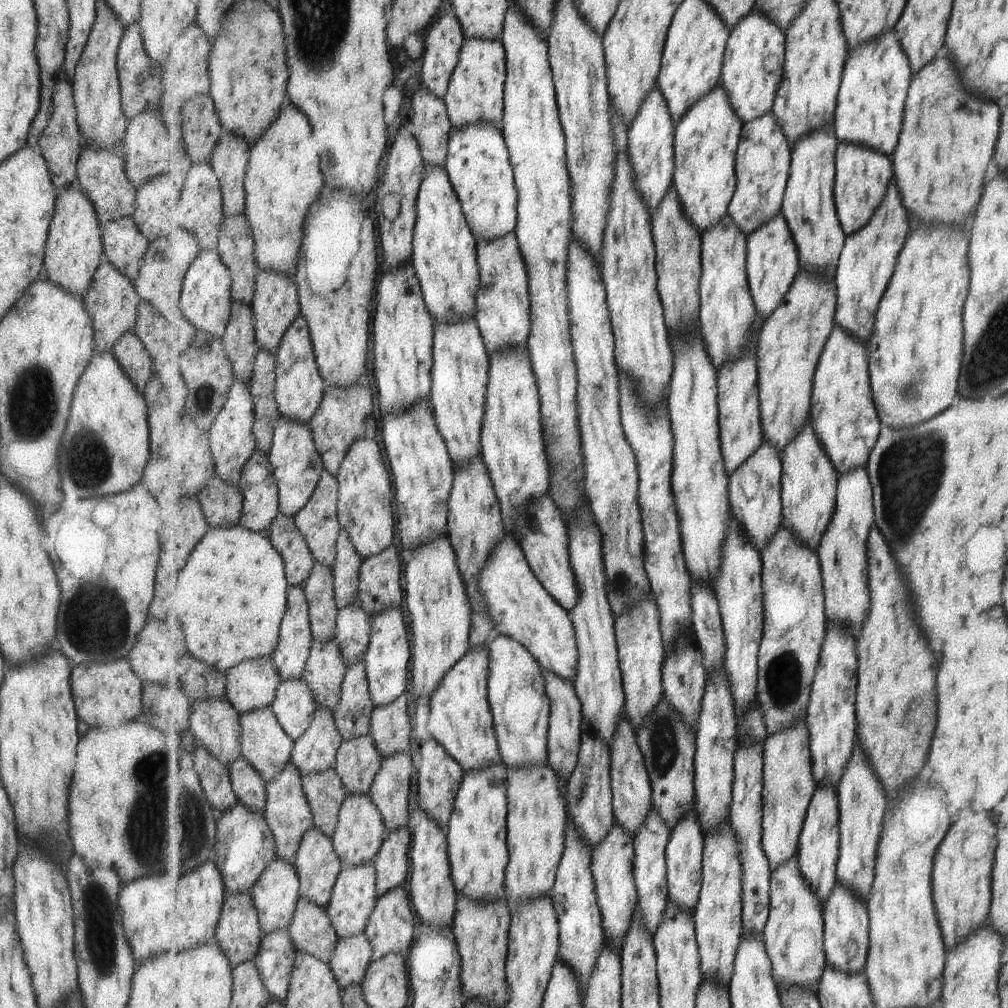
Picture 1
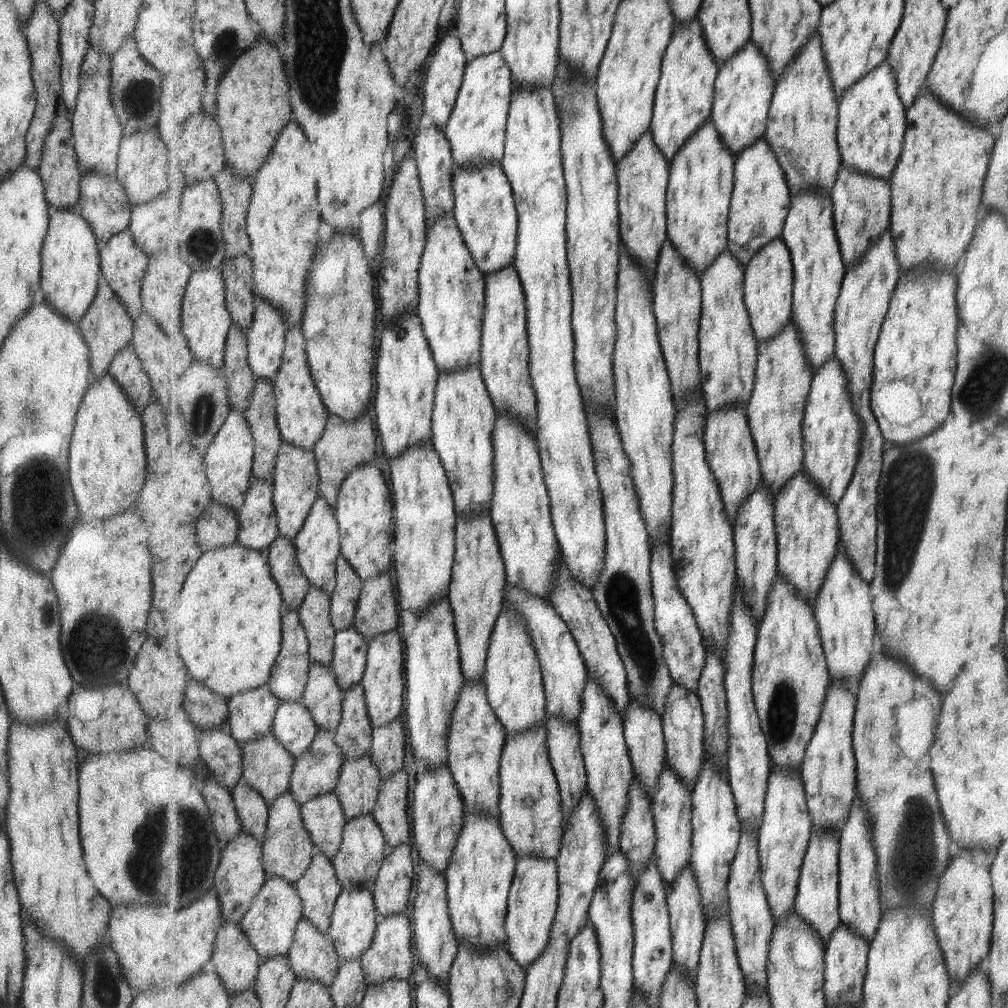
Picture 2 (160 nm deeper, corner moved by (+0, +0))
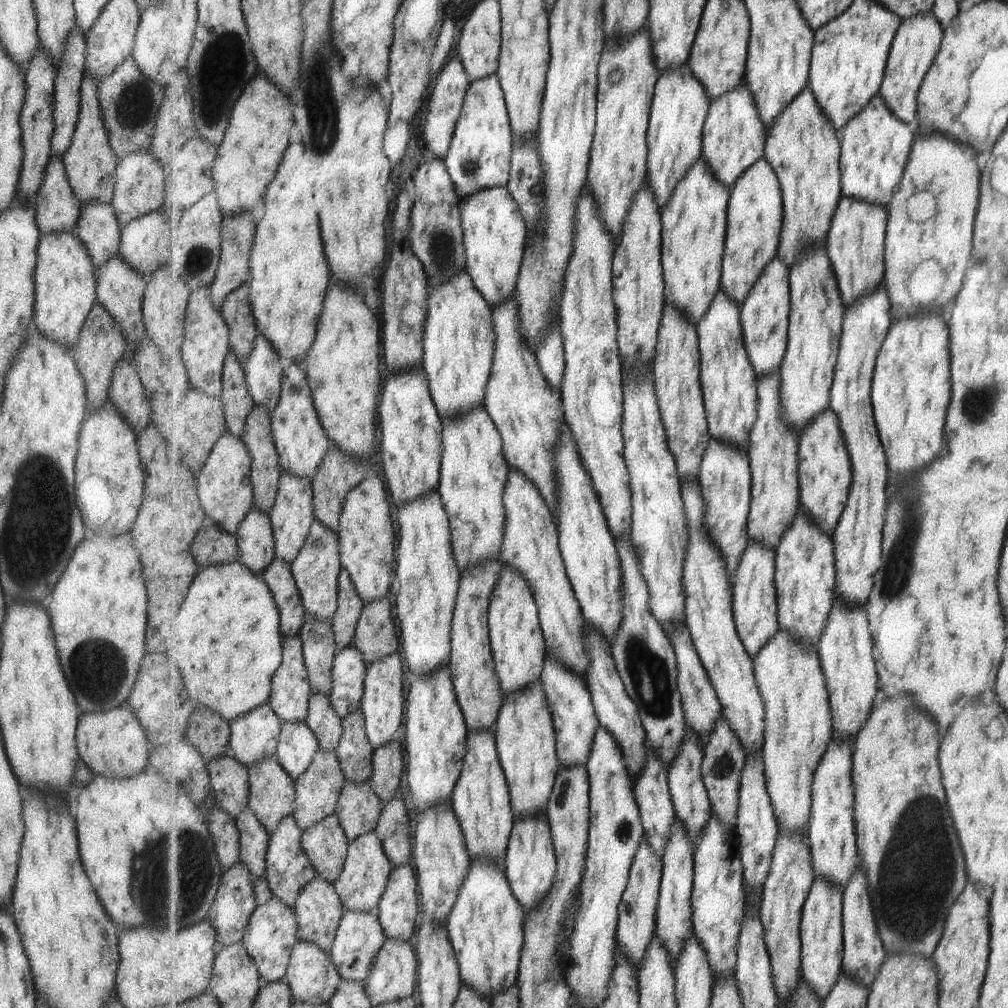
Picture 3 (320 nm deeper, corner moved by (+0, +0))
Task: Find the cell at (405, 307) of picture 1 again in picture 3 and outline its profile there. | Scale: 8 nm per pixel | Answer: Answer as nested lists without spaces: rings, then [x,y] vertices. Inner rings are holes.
[[[423,366],[416,371],[406,371],[396,375],[388,375],[383,389],[383,400],[379,403],[380,430],[382,443],[382,460],[388,489],[391,491],[393,502],[399,508],[410,502],[435,493],[440,485],[442,476],[443,423],[434,403],[428,378]]]

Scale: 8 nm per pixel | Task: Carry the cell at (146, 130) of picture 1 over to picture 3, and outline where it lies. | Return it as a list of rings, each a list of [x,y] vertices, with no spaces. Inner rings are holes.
[[[149,152],[129,153],[126,157],[117,161],[114,168],[114,179],[110,205],[114,210],[120,228],[141,215],[161,208],[164,195],[162,166]]]

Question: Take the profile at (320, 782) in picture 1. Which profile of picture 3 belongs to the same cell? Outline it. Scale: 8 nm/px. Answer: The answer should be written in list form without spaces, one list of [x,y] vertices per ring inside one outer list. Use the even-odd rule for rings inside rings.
[[[337,814],[302,834],[302,847],[317,876],[335,884],[346,866],[349,842]]]

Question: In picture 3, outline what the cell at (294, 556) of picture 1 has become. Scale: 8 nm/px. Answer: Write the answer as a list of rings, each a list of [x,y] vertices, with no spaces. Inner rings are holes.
[[[276,558],[262,577],[280,608],[282,635],[299,637],[307,614],[291,566]]]

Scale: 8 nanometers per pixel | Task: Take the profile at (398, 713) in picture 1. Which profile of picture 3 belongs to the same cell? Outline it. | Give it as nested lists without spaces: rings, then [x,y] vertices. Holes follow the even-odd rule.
[[[393,740],[389,745],[374,751],[374,773],[370,778],[373,790],[382,799],[382,805],[394,800],[404,787],[403,770],[405,756],[399,741]]]

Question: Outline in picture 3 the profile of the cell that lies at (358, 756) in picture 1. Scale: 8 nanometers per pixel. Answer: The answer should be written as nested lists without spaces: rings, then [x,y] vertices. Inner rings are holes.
[[[346,781],[338,802],[337,815],[348,842],[377,830],[383,809],[382,799],[369,781],[359,785]]]

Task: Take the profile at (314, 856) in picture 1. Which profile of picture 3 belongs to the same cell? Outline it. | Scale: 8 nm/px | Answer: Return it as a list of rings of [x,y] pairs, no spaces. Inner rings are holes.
[[[316,876],[314,881],[303,890],[294,908],[298,918],[298,938],[316,944],[329,955],[334,948],[338,928],[342,924],[345,908],[334,884],[321,876]]]

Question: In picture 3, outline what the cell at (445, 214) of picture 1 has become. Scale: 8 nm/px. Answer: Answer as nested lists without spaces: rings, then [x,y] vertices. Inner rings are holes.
[[[467,270],[440,287],[430,288],[428,313],[430,316],[426,320],[422,366],[428,378],[434,403],[438,406],[440,418],[443,420],[459,417],[485,406],[498,336],[494,329],[493,308],[475,288]]]

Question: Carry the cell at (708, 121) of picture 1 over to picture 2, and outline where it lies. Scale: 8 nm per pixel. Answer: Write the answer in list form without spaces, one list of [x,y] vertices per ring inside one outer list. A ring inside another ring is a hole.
[[[710,118],[683,145],[670,166],[668,238],[686,265],[701,279],[730,244],[730,204],[734,193],[735,165],[735,155],[726,148]]]

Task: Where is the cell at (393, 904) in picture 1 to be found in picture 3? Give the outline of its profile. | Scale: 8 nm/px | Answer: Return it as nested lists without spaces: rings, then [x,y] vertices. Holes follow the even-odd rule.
[[[387,939],[372,964],[372,973],[365,984],[365,990],[371,999],[372,1006],[378,1007],[387,1003],[403,1001],[415,994],[417,986],[417,968],[419,960],[415,956],[413,943],[402,939]]]

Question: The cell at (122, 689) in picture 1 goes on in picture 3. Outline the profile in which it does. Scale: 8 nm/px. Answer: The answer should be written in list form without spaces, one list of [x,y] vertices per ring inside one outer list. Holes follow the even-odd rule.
[[[113,708],[107,712],[95,711],[93,714],[81,714],[75,730],[77,754],[93,774],[101,774],[106,779],[128,779],[148,768],[149,748],[146,734],[130,708]]]

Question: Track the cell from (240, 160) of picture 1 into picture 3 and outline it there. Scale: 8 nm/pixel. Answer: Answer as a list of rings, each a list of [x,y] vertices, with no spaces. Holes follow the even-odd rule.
[[[249,214],[225,217],[222,224],[222,256],[220,258],[220,265],[216,272],[214,283],[209,288],[213,306],[220,313],[222,312],[223,305],[226,304],[227,297],[237,289],[241,289],[252,278],[250,258],[254,250],[255,237],[256,227],[251,221]]]

